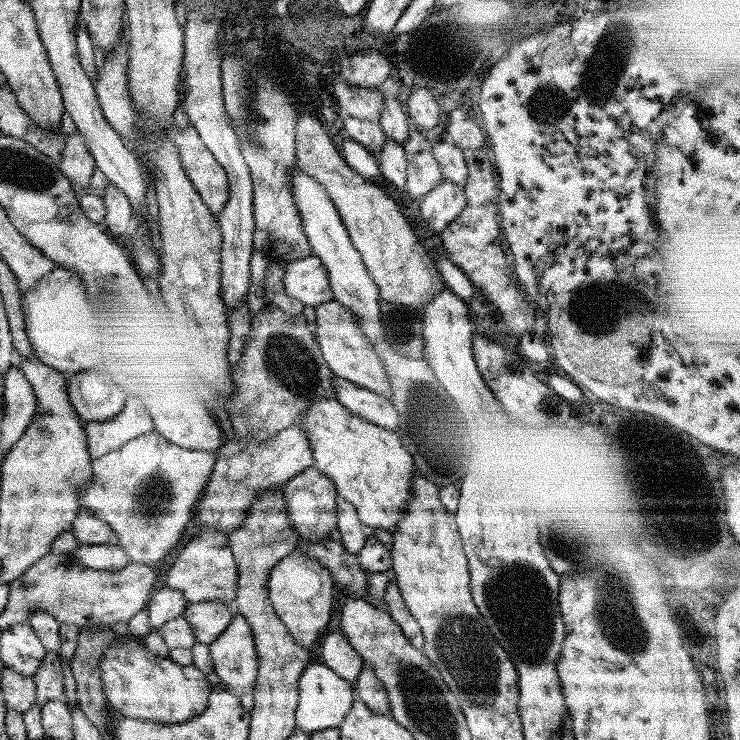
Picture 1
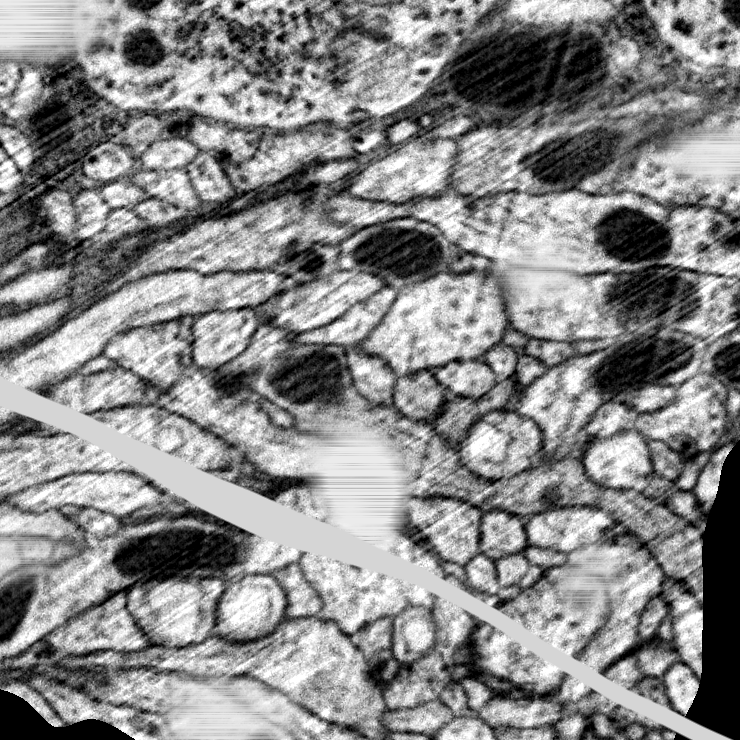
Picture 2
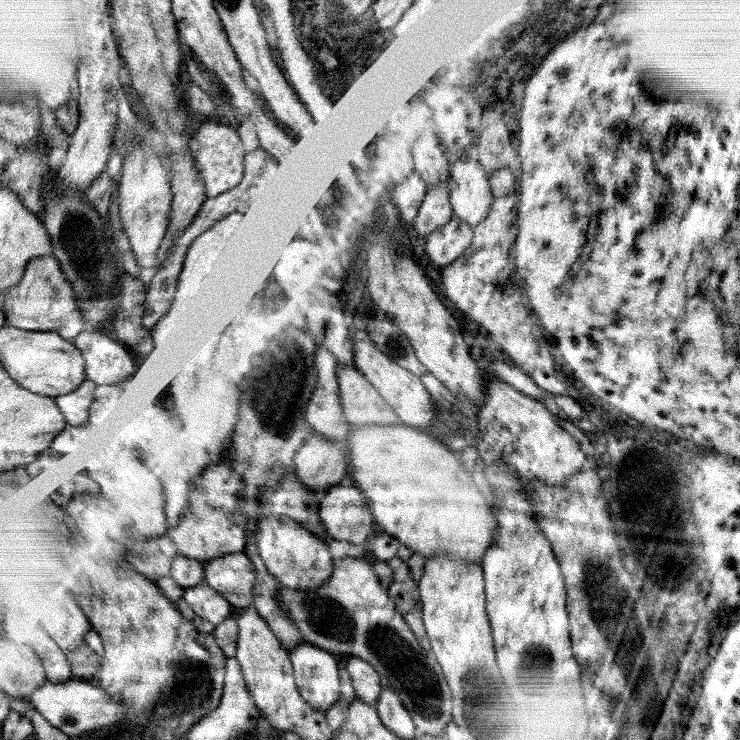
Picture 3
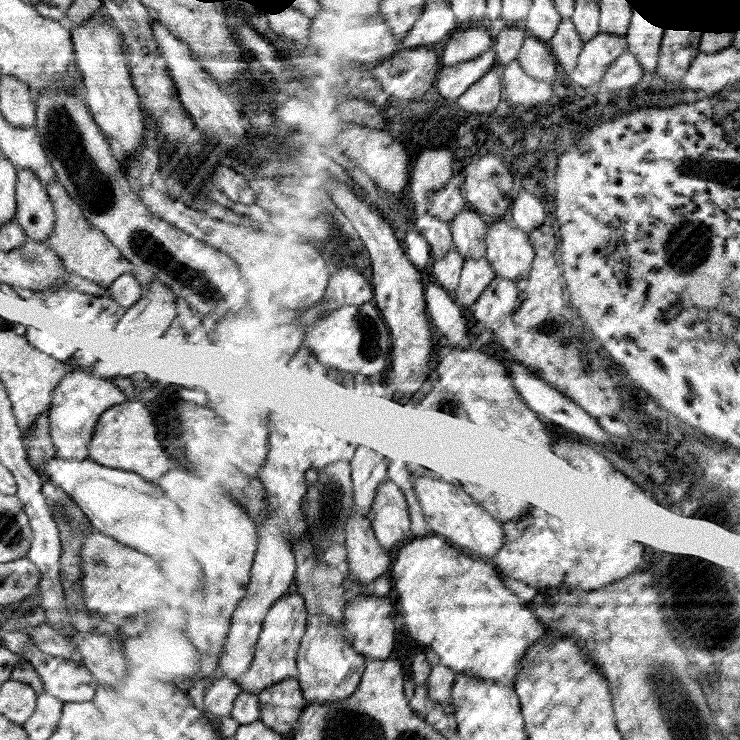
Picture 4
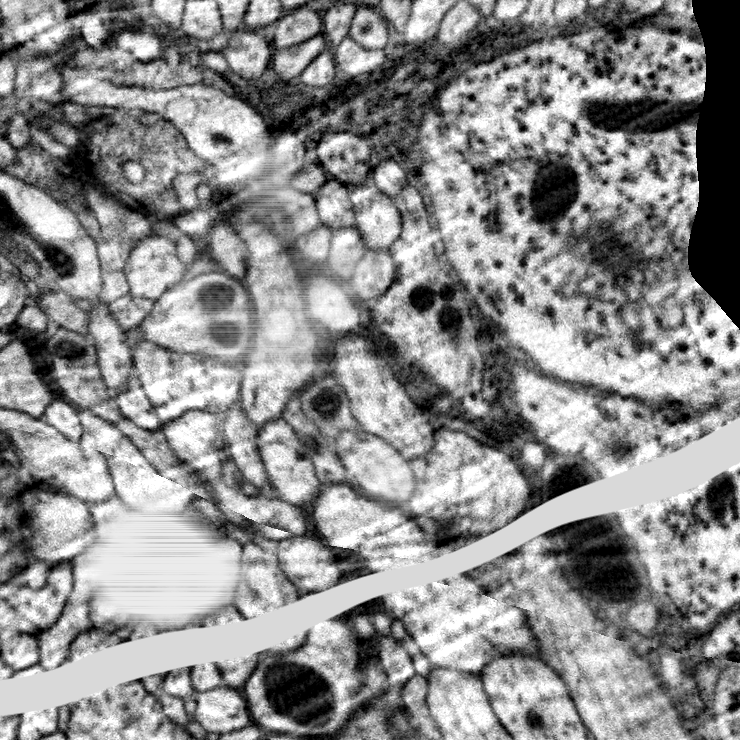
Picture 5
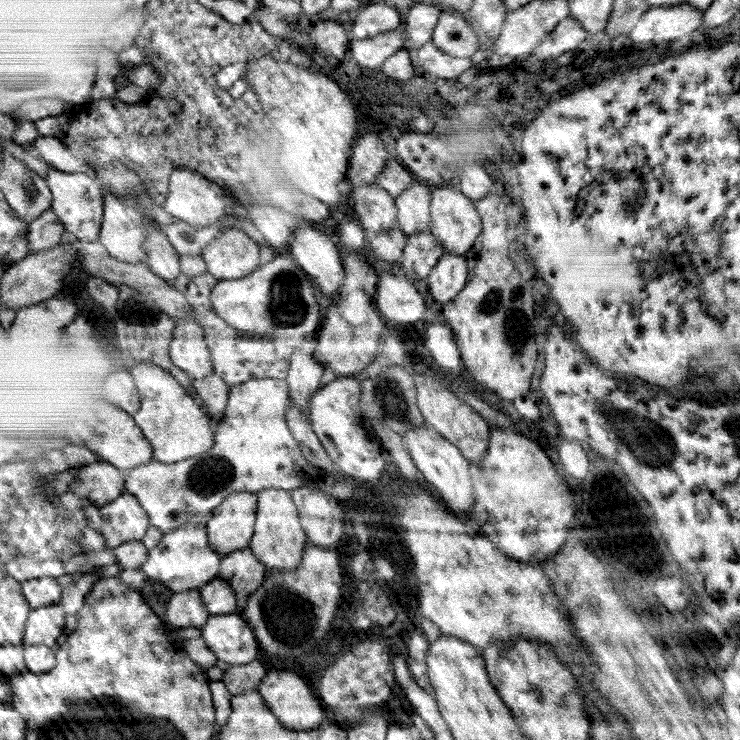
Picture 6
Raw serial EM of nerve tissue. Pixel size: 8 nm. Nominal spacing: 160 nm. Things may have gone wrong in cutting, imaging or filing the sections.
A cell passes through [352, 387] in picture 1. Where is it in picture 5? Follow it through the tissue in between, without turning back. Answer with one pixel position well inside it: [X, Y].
[293, 476]

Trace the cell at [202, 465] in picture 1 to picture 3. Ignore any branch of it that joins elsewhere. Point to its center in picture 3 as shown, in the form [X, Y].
[126, 470]

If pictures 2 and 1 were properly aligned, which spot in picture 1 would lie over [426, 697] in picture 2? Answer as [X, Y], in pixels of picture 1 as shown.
[54, 592]

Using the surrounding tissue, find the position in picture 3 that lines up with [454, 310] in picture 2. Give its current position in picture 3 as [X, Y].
[413, 482]

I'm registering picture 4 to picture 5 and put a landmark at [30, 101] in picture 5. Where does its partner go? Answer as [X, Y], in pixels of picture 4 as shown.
[171, 139]

